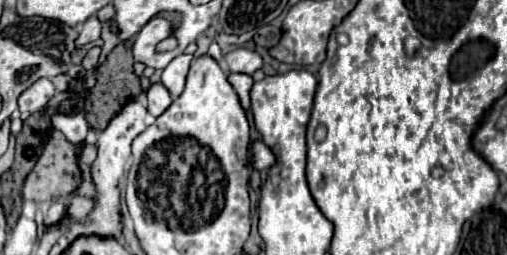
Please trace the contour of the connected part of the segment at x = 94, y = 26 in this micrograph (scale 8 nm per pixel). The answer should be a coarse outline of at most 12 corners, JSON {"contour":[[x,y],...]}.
{"contour":[[90,17],[80,31],[76,45],[88,45],[100,39],[102,23]]}

